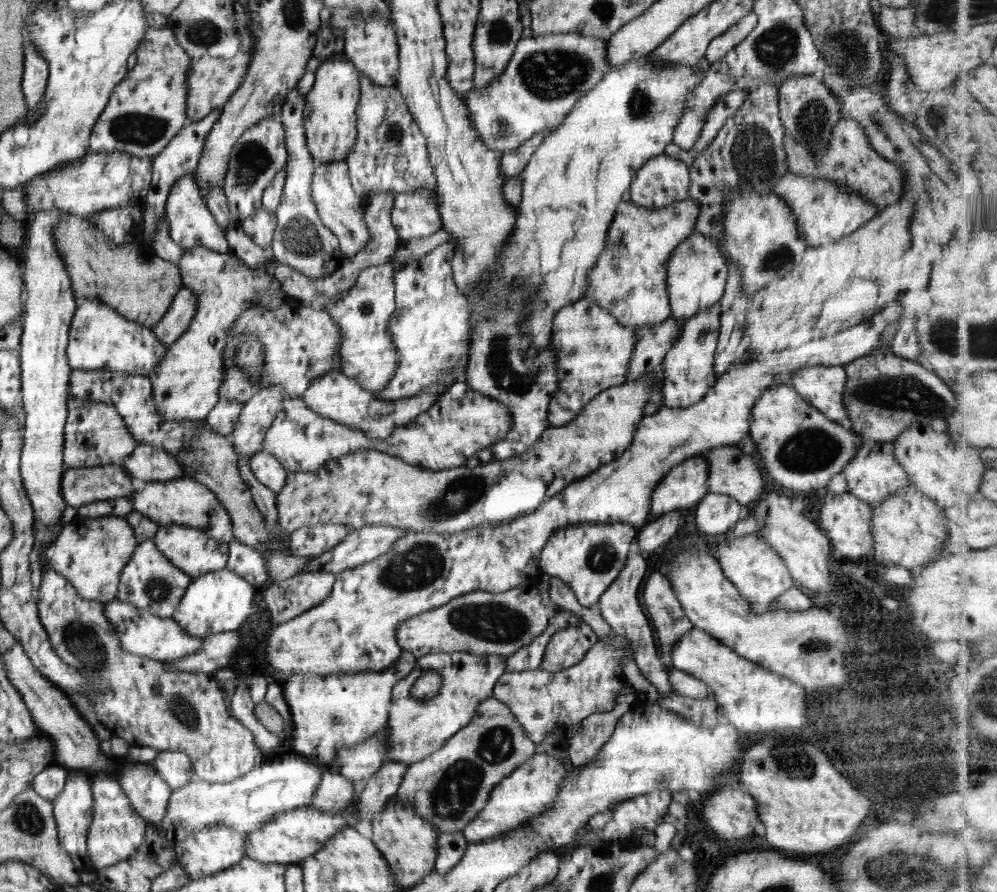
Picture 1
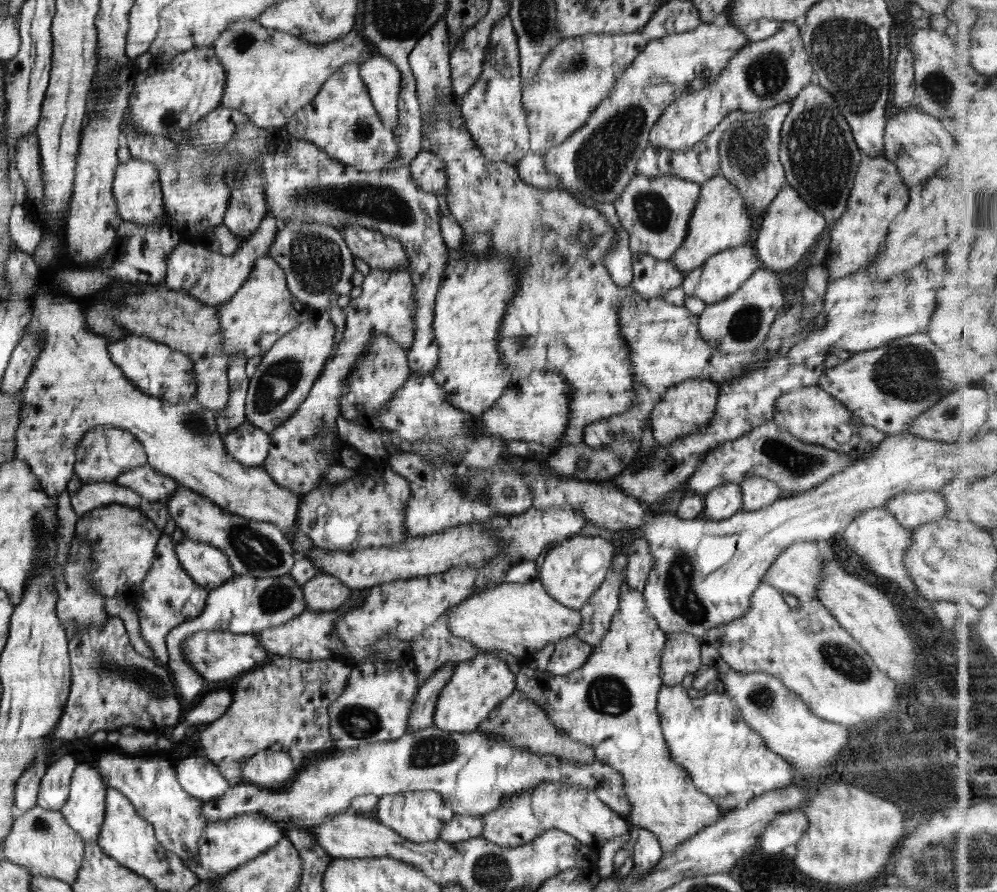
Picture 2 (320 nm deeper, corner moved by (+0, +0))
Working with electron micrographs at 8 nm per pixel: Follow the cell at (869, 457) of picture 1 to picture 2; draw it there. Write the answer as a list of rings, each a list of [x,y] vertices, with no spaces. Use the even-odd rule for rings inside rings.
[[[914,490],[892,496],[883,508],[887,509],[903,529],[913,531],[919,524],[950,516],[945,499],[938,491]]]

